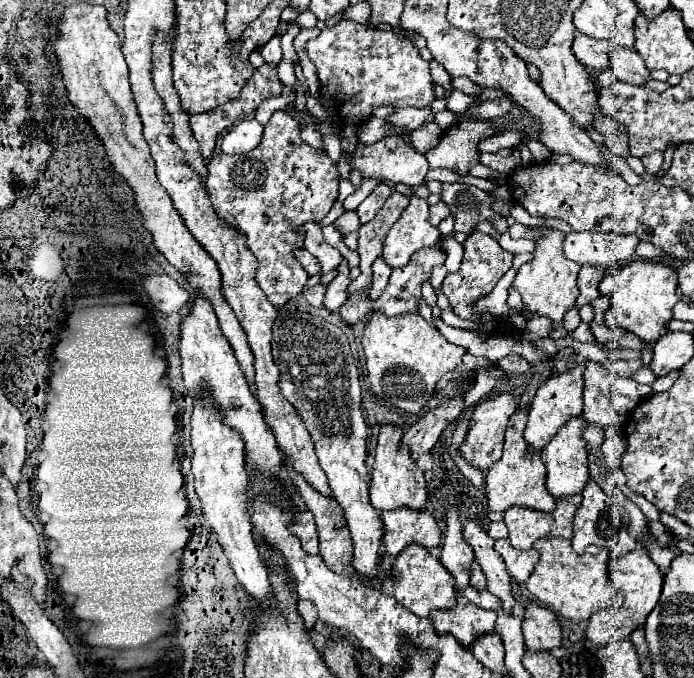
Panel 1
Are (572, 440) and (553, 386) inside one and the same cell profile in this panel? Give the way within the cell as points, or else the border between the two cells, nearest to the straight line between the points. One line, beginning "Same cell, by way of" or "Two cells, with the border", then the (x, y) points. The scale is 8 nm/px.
Two cells, with the border (542, 450), (544, 450), (544, 447), (552, 440), (552, 437), (555, 437), (558, 434), (558, 431), (570, 419), (576, 418), (578, 415), (582, 414)

